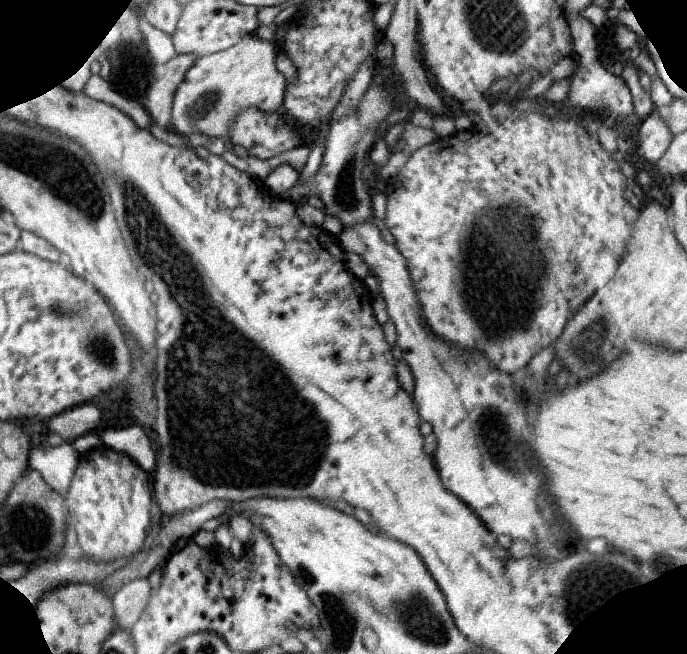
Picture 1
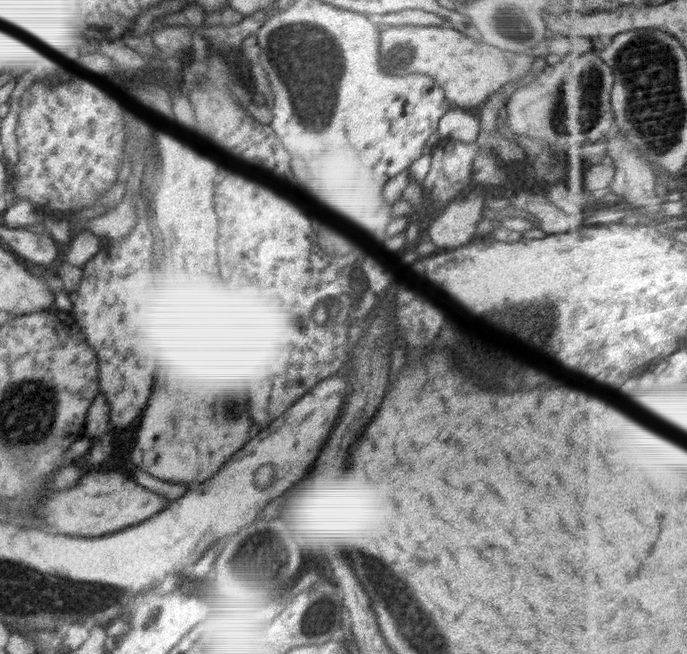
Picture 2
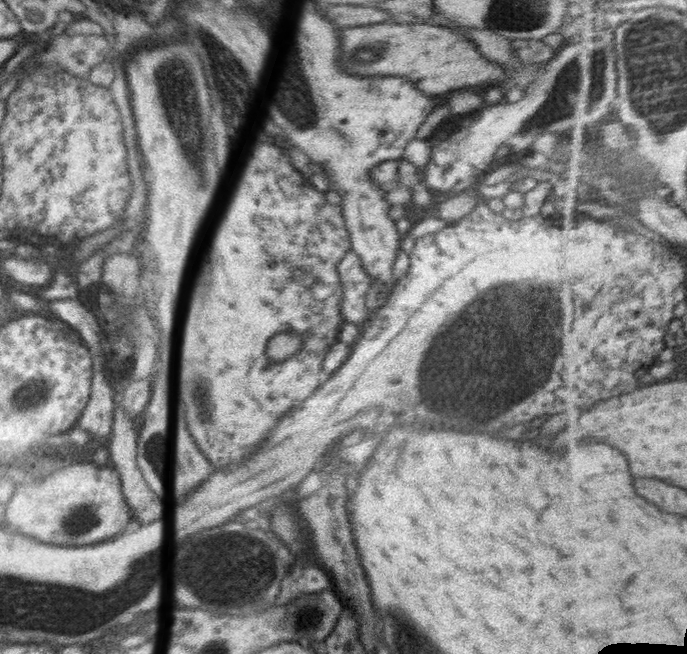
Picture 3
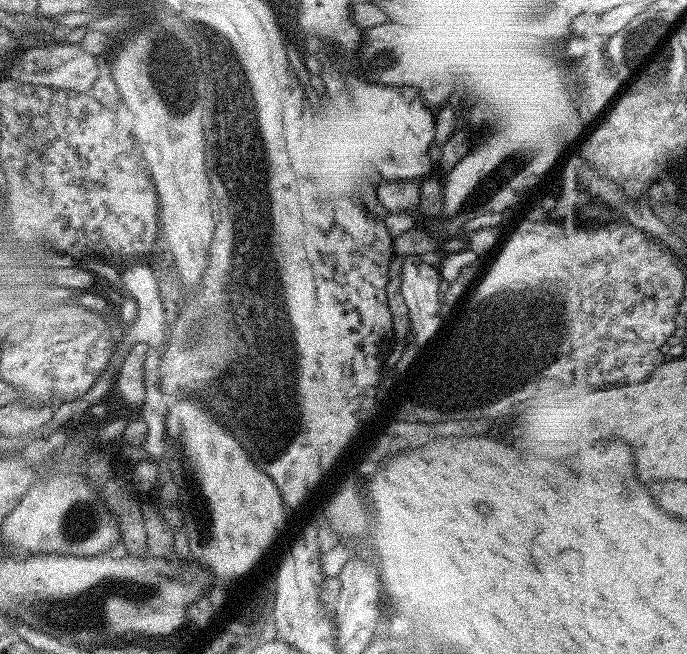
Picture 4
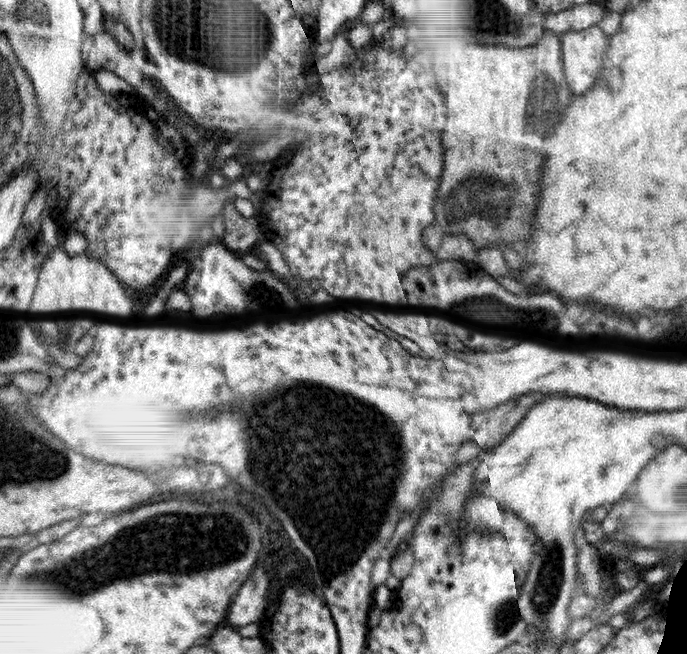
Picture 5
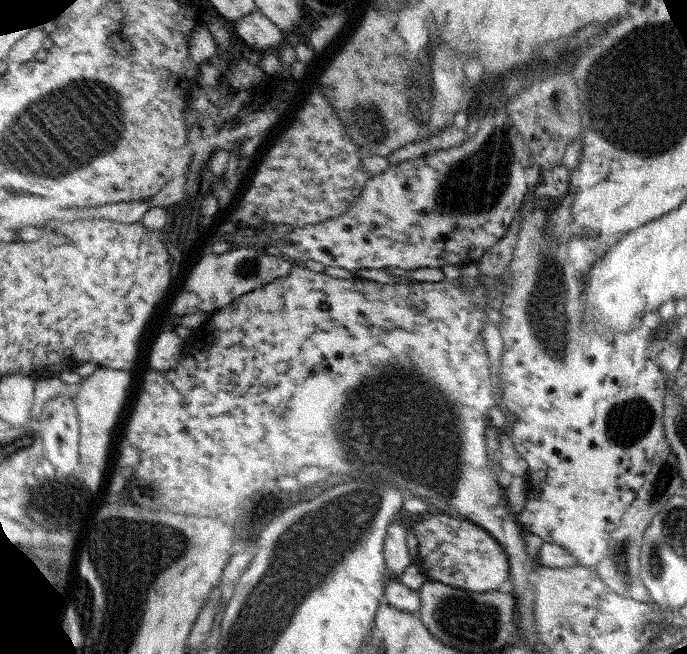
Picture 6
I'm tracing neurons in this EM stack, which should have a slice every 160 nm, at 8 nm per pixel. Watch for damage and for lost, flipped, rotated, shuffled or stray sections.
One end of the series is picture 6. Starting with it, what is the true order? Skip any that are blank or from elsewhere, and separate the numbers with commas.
6, 5, 1, 4, 3, 2

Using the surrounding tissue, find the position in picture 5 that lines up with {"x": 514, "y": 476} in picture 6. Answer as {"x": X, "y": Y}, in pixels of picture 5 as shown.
{"x": 385, "y": 590}

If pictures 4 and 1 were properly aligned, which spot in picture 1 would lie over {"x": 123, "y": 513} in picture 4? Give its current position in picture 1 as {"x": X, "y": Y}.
{"x": 237, "y": 605}

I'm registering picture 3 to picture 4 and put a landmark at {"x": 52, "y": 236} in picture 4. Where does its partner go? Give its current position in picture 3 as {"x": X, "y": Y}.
{"x": 29, "y": 231}

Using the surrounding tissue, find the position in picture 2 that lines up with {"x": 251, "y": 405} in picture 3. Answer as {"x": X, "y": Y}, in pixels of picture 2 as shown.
{"x": 301, "y": 372}

